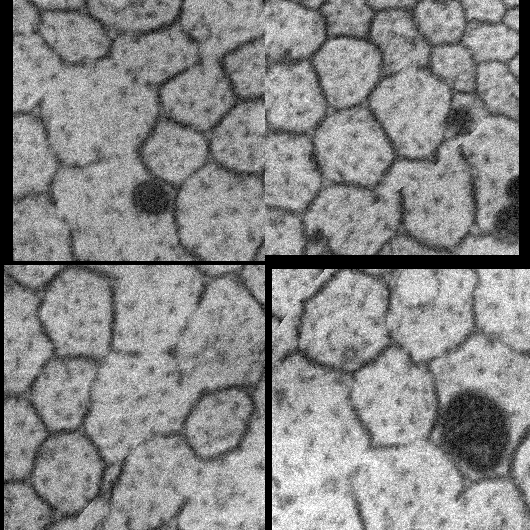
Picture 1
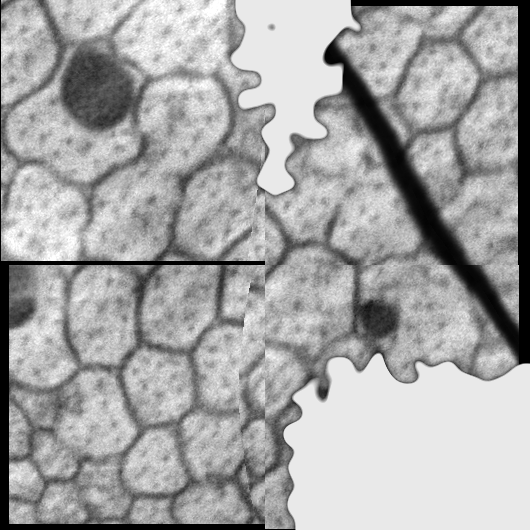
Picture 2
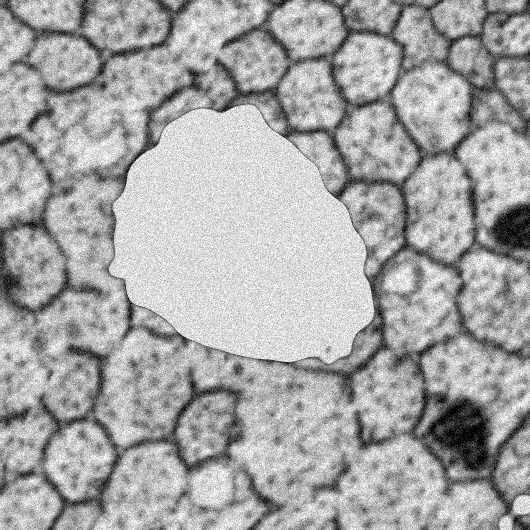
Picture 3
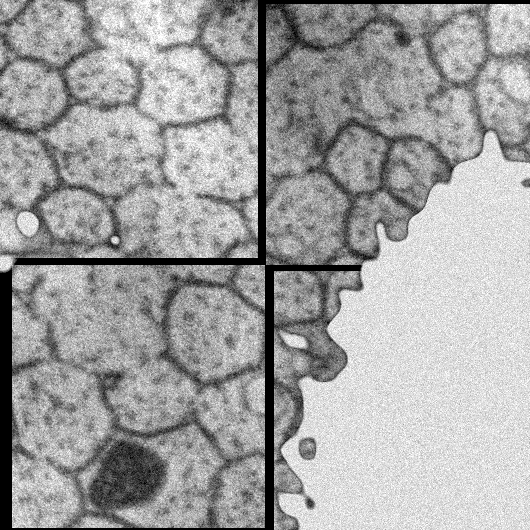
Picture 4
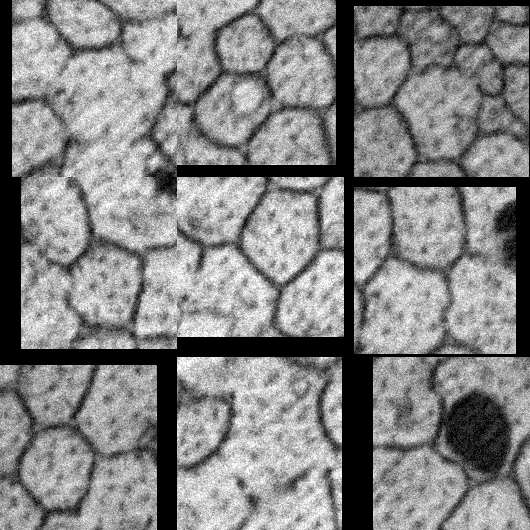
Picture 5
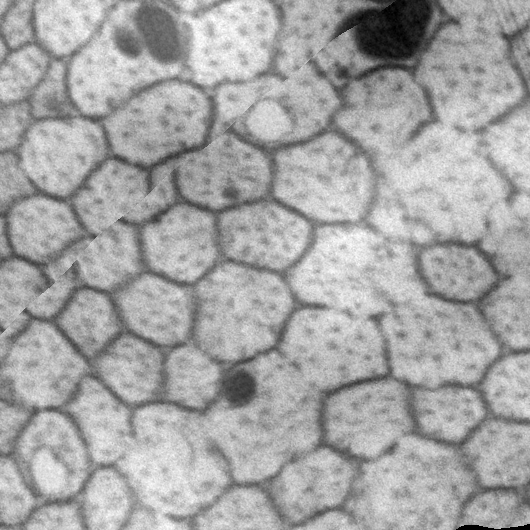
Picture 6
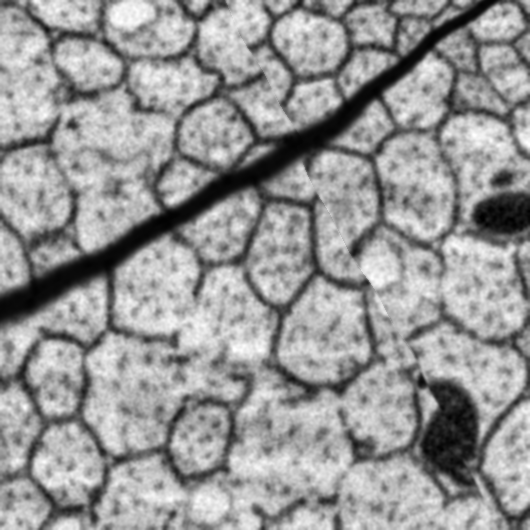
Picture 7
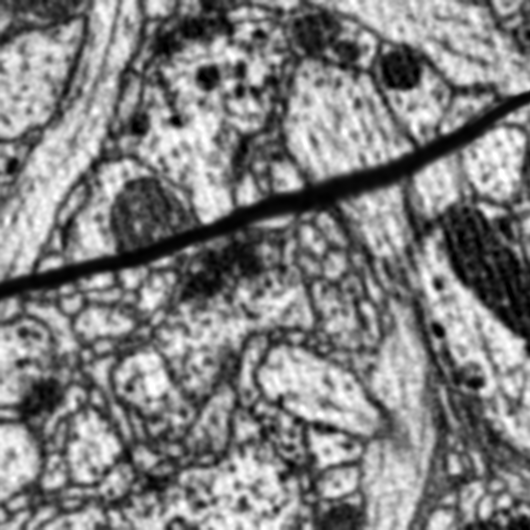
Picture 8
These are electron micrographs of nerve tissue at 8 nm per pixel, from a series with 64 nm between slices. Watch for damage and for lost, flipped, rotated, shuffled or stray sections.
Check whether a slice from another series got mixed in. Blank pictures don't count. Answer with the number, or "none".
8

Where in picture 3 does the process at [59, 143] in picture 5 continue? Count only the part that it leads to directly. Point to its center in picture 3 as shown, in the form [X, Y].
[11, 183]

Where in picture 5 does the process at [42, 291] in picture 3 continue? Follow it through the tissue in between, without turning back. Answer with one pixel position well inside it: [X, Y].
[48, 202]

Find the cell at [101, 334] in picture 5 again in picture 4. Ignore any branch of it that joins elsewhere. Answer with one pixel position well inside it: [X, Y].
[100, 78]

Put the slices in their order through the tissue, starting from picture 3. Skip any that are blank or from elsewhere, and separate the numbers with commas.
3, 4, 7, 6, 1, 2, 5

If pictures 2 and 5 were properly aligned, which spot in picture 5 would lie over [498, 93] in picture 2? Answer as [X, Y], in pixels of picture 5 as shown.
[0, 463]

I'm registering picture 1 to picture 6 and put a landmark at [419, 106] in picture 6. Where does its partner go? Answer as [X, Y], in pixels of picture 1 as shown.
[389, 436]

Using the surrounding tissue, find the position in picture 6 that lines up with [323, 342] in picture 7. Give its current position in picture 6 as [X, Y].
[333, 179]

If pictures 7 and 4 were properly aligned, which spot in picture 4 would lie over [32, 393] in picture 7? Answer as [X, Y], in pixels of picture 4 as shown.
[87, 57]

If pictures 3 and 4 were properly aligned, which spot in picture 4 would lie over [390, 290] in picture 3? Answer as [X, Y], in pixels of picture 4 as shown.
[254, 384]

